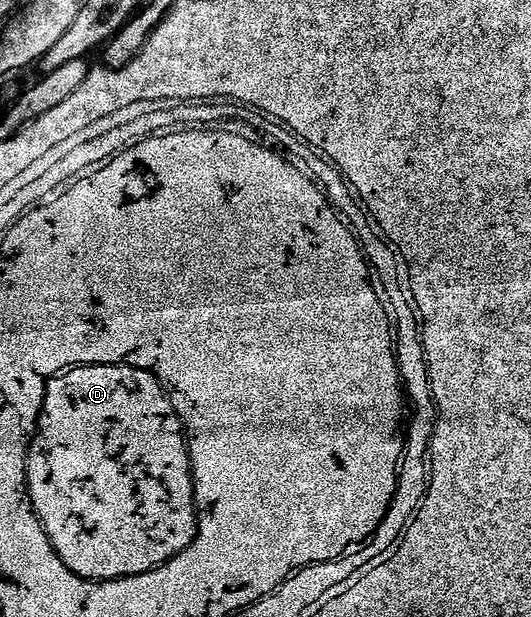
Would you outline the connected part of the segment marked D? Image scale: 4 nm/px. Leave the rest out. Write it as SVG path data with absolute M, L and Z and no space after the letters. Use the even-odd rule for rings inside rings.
M79 365L64 374L60 380L48 382L45 401L41 405L41 415L37 421L38 432L33 434L29 443L29 459L27 462L27 496L33 505L33 514L41 524L57 558L74 573L90 583L109 581L116 583L127 577L141 577L158 569L168 561L179 556L187 547L191 547L197 538L197 507L193 503L193 474L189 468L189 446L187 433L181 420L177 418L171 399L165 396L165 389L151 373L136 369L130 365ZM59 481L85 481L85 501L77 505L77 511L67 509L65 505L65 487ZM125 501L133 501L133 509L125 509ZM93 509L101 509L101 521L89 521L93 517Z

